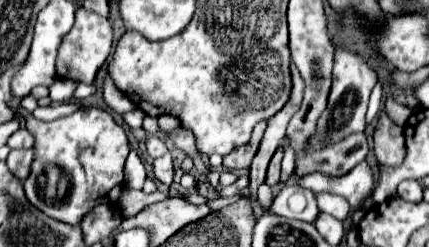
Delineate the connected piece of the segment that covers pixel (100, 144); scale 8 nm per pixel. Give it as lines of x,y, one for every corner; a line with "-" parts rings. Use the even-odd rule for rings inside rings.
100,107
78,109
74,115
50,123
26,121
26,129
36,137
36,157
32,163
32,173
24,181
26,197
34,207
38,207
42,213
50,215
56,221
78,225
82,221
82,215
92,211
96,205
116,205
120,191
124,189
124,161
128,155
128,137
110,113
-
46,165
60,167
64,173
68,173
68,195
58,203
44,197
44,191
48,187
48,179
44,175

